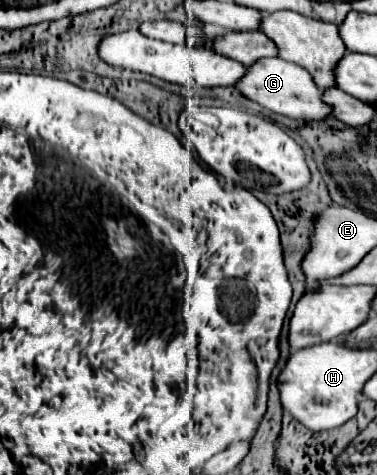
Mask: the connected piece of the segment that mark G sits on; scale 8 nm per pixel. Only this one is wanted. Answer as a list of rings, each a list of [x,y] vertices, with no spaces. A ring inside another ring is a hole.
[[[267,58],[267,60],[257,60],[253,66],[249,66],[247,74],[237,82],[235,86],[243,96],[249,100],[295,120],[319,120],[319,110],[325,110],[325,102],[321,100],[321,90],[313,84],[313,78],[305,68],[285,62],[281,58]]]

